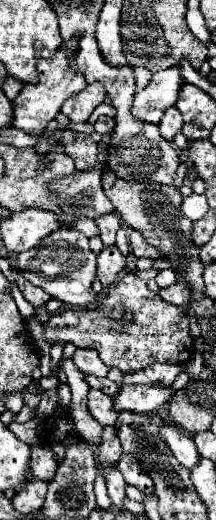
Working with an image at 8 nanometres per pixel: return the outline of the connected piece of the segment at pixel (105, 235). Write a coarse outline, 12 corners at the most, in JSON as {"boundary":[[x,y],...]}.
{"boundary":[[111,213],[95,221],[103,245],[115,245],[119,215]]}

